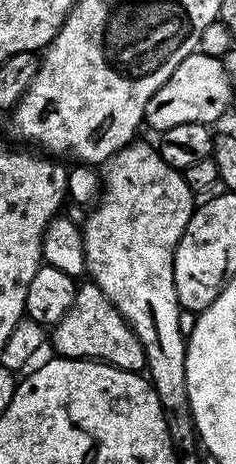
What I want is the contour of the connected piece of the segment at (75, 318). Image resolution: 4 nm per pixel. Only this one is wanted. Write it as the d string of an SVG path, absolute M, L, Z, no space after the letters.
M93 283L79 284L68 315L64 315L64 319L53 326L52 345L53 341L53 352L59 357L72 357L76 361L101 361L117 369L131 371L142 371L146 367L146 356L140 339L130 329L120 311L116 311L108 295L104 295L104 291L100 291L100 287Z

